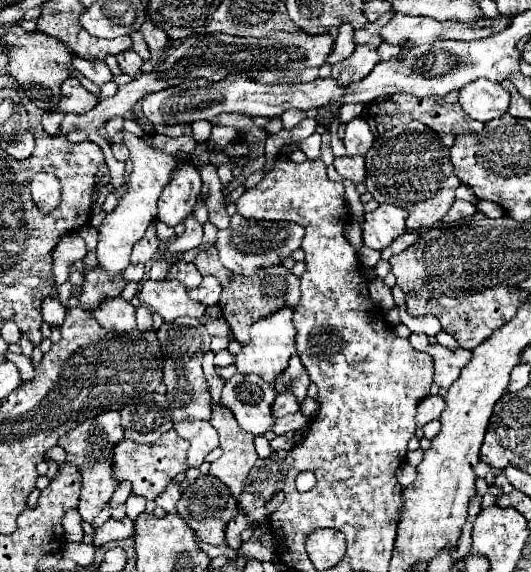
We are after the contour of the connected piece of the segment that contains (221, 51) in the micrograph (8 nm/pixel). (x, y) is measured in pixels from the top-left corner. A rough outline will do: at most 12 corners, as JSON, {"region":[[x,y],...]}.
{"region":[[328,34],[186,38],[90,112],[66,114],[56,136],[98,134],[142,96],[196,78],[258,78],[322,66]]}

